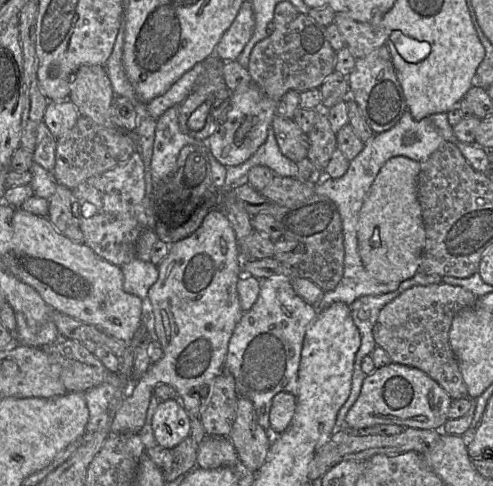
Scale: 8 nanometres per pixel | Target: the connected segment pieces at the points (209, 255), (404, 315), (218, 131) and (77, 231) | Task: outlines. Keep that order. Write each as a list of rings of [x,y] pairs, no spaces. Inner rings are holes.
[[[211,209],[205,216],[200,227],[194,231],[190,236],[170,244],[168,255],[157,265],[159,275],[157,281],[150,287],[145,301],[146,313],[144,330],[148,334],[149,338],[155,338],[161,345],[163,356],[156,363],[150,365],[149,369],[144,375],[136,380],[133,380],[132,386],[130,387],[127,395],[121,400],[119,405],[114,411],[114,414],[110,421],[110,432],[111,434],[126,434],[126,433],[138,433],[145,424],[147,409],[149,407],[150,400],[154,395],[155,387],[160,384],[168,384],[172,386],[177,392],[177,398],[182,403],[191,421],[198,419],[205,405],[206,390],[212,390],[213,380],[220,374],[224,369],[225,358],[227,355],[229,340],[234,332],[235,327],[242,317],[242,310],[240,307],[239,296],[237,293],[237,283],[242,275],[242,256],[238,247],[237,238],[235,232],[229,222],[227,216],[220,209]]]
[[[445,283],[413,286],[381,309],[372,331],[374,341],[393,363],[422,370],[453,400],[467,398],[468,389],[452,351],[449,333],[454,316],[472,306],[476,299],[476,295],[460,286]]]
[[[254,84],[231,94],[230,104],[223,113],[220,124],[206,139],[206,143],[218,162],[225,167],[246,162],[266,141],[268,130],[277,114],[278,102],[265,95]]]
[[[57,184],[54,194],[48,199],[48,219],[64,236],[76,243],[84,243],[79,220],[72,212],[74,197],[72,190]]]

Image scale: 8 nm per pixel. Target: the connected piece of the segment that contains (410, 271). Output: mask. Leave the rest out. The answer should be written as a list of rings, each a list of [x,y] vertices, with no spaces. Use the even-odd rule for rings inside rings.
[[[396,156],[389,159],[380,169],[372,183],[358,218],[358,253],[367,273],[380,283],[401,283],[412,278],[421,269],[422,252],[425,245],[425,228],[422,209],[418,200],[417,184],[420,163],[412,159]],[[374,229],[380,231],[381,244],[378,248],[370,245]]]

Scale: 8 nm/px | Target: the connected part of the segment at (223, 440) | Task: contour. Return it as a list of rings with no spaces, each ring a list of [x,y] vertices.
[[[206,435],[197,448],[196,467],[217,469],[238,465],[238,455],[229,437]]]

